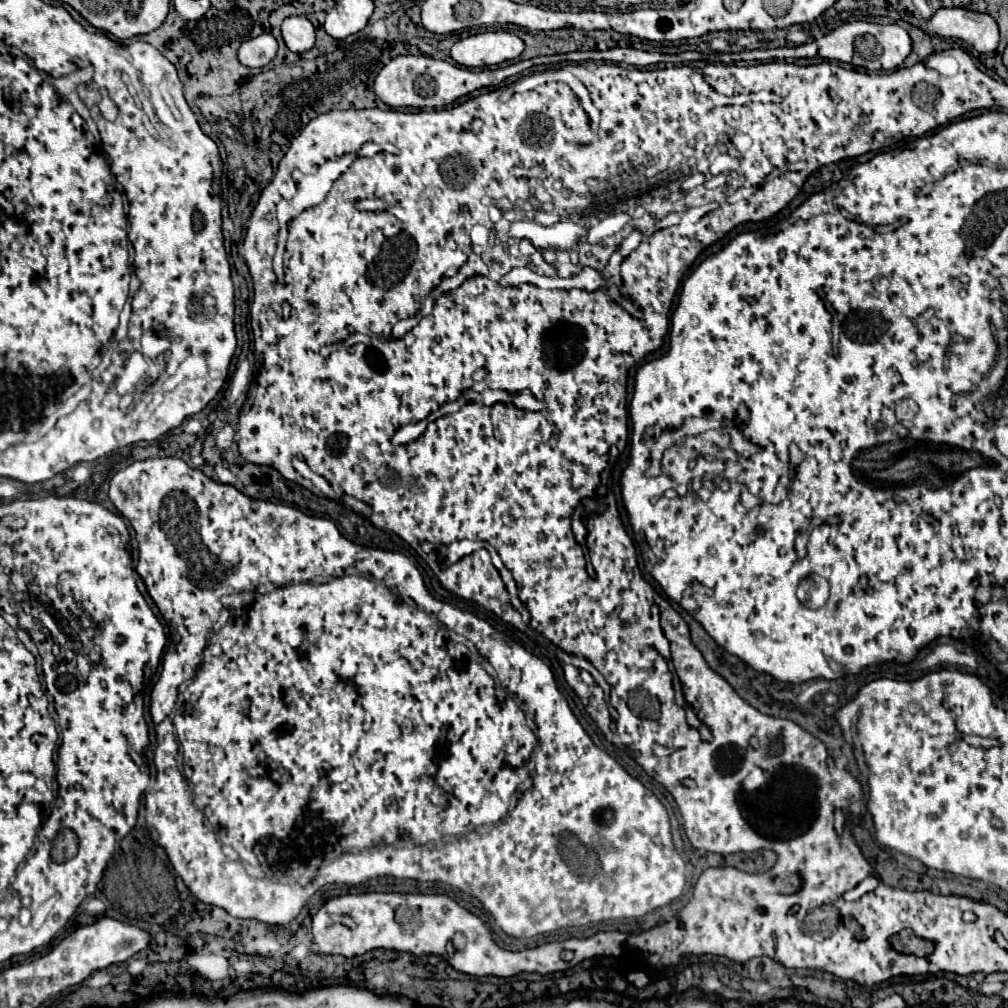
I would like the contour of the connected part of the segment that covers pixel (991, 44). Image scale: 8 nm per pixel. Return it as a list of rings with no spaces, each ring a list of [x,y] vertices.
[[[940,8],[928,24],[930,32],[944,38],[960,38],[982,54],[992,54],[998,48],[998,24],[990,14],[964,8]]]

